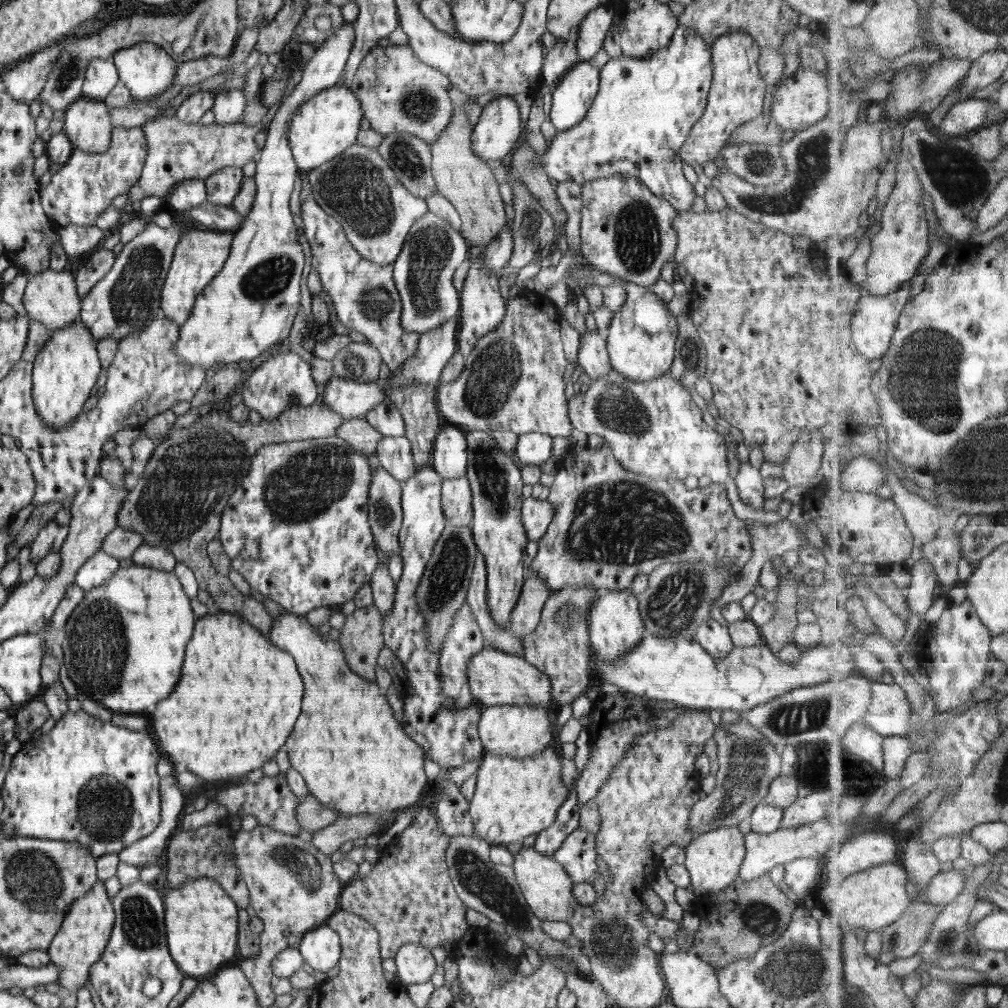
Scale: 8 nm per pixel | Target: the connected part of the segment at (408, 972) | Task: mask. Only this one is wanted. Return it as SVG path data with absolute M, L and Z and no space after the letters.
M416 943L402 945L396 953L395 963L396 974L406 986L428 982L437 966L430 949Z

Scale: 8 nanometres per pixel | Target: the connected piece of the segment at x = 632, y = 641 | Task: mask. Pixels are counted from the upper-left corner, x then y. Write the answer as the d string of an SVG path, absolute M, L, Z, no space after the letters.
M629 589L599 590L598 596L591 602L587 621L595 655L608 664L616 664L622 656L628 654L628 651L634 650L646 634L637 595Z

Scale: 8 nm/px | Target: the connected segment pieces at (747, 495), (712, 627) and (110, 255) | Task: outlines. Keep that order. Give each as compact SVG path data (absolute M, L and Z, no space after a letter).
M741 463L738 475L735 478L737 493L743 504L747 504L754 510L762 509L765 501L765 488L763 487L763 477L758 468L750 463Z
M712 618L705 620L698 627L695 639L714 659L724 659L735 647L730 639L729 628Z
M99 247L93 251L92 256L81 267L76 274L76 291L78 297L86 297L92 286L98 284L105 274L112 268L115 261L115 256L112 250Z

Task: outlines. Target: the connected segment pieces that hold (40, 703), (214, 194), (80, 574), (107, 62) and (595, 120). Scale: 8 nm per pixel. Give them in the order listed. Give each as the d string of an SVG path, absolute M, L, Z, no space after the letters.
M41 696L19 706L15 719L16 727L13 738L18 738L22 743L30 740L32 732L41 728L50 718L48 707Z
M236 167L222 168L205 179L207 202L212 205L231 205L243 184L243 170Z
M100 550L78 569L74 583L87 593L92 588L102 586L120 568L119 566L117 558Z
M95 58L89 62L80 89L84 98L103 102L118 80L119 74L112 58Z
M678 24L674 31L672 40L659 51L653 52L651 56L642 56L640 58L634 57L616 57L608 59L608 62L600 69L599 74L599 89L594 97L591 107L588 109L584 120L581 120L576 126L565 130L564 132L557 132L552 143L547 144L546 153L540 157L536 154L536 164L540 166L544 174L549 178L560 183L561 181L572 181L582 186L585 183L590 183L594 180L606 179L615 175L626 175L636 178L638 181L644 183L652 194L668 201L672 207L678 210L690 211L694 200L696 199L696 192L690 182L687 182L683 176L682 165L683 161L680 159L679 151L686 139L688 138L690 129L694 123L703 115L707 105L707 96L711 87L711 80L713 77L711 44L706 44L704 39L697 34L697 31L685 24Z

